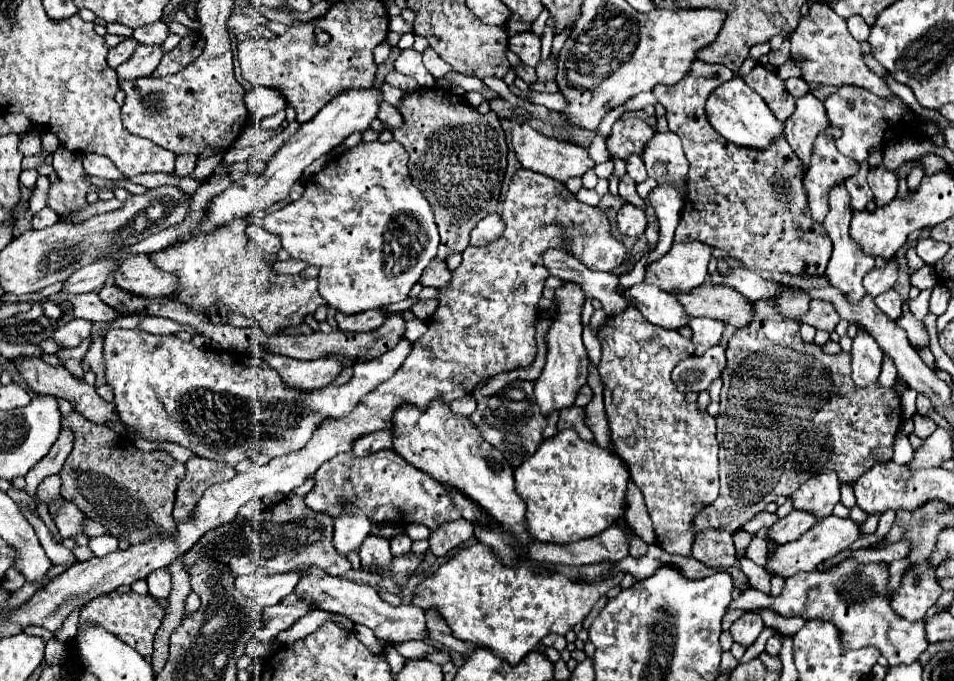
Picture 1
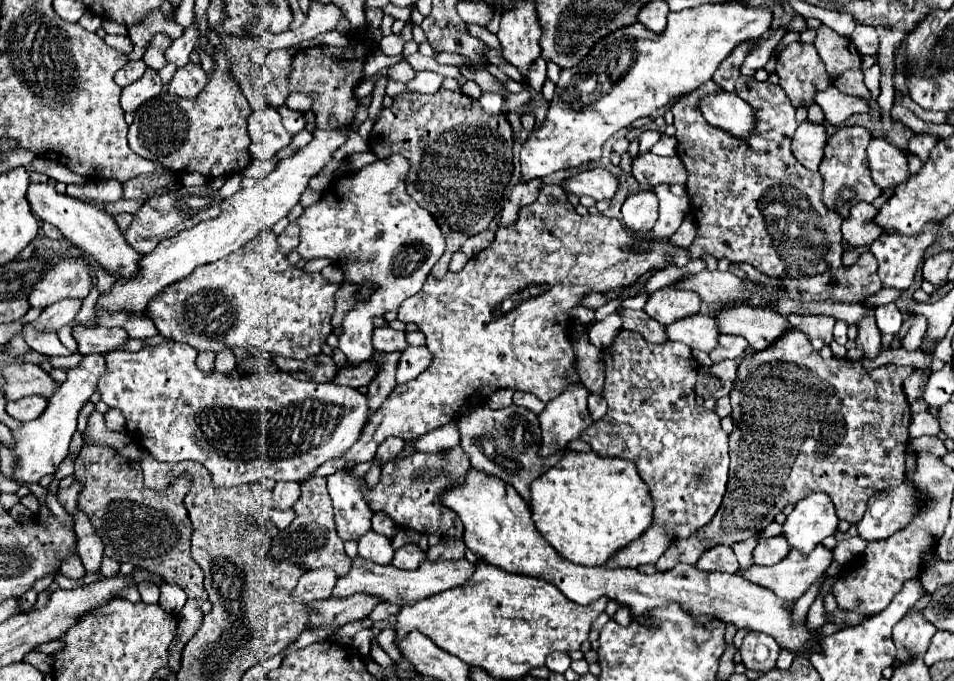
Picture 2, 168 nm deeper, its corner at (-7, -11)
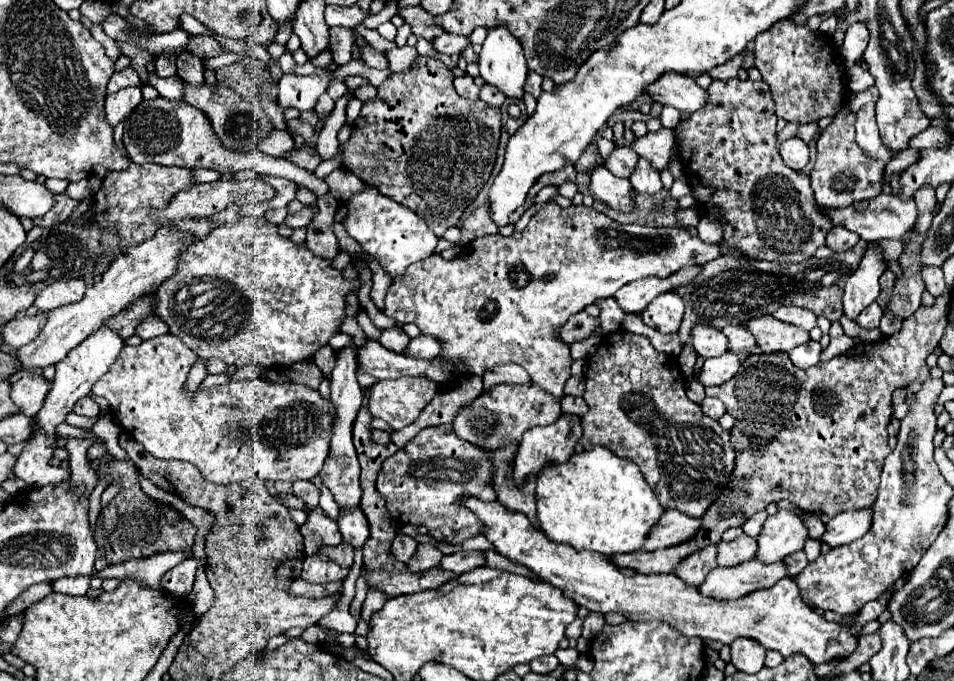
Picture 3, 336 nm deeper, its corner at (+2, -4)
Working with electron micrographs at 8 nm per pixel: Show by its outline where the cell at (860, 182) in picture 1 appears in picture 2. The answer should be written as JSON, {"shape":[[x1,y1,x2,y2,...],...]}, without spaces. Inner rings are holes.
{"shape":[[856,203,850,211,850,217,844,219,842,223,842,235,844,239,854,245,854,247,862,247,862,245,872,245,874,239,878,239,882,235,882,229,874,225,874,215,878,215,878,209,872,203]]}

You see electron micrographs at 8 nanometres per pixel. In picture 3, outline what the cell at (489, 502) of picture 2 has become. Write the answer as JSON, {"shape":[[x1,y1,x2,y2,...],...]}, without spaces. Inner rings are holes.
{"shape":[[477,498,461,500,487,526,485,536,499,554,513,562,525,564,541,580,549,580,577,606,591,612,619,612,627,620,663,620,685,636,699,636,731,644,735,638,757,640,765,650,777,650,783,658,803,654,811,664,843,660,855,652,859,640,849,626,827,622,815,610,807,608,797,594,791,578,781,578,769,590,757,590,733,602,705,598,697,588,683,584,675,574,635,574,625,578,615,564,597,552,573,552,565,544,549,540,541,530,533,528,527,516,507,510,499,502,481,502]]}

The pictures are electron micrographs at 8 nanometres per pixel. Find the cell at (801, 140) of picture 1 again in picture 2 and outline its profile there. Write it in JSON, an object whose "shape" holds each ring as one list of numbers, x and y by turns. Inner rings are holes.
{"shape":[[806,119,796,129,796,135,792,139,792,153,806,169,818,171,818,165,824,155,826,139,828,139,826,125,824,123,810,123]]}

